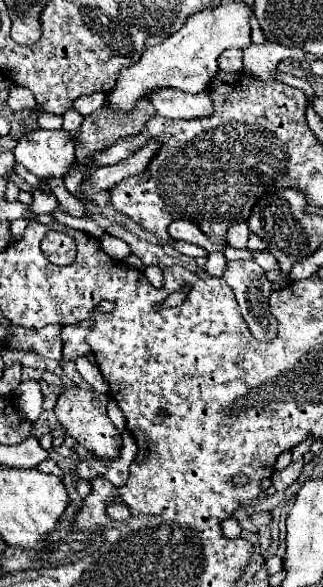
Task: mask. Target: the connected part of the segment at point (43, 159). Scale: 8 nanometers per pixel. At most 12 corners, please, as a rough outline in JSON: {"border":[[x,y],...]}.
{"border":[[68,131],[24,135],[16,161],[48,181],[74,165]]}

